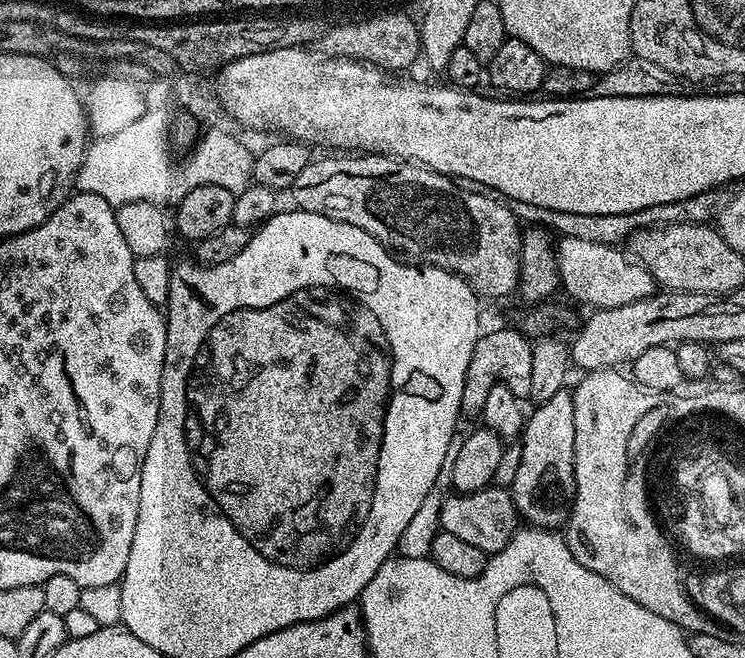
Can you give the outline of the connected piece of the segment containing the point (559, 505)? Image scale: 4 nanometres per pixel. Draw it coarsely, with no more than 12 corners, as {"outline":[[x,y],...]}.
{"outline":[[574,398],[527,413],[511,486],[534,528],[560,530],[576,494]]}

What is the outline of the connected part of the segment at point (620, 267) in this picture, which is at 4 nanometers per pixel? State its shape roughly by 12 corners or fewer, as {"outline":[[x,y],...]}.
{"outline":[[561,235],[563,291],[592,310],[653,295],[651,272],[610,244]]}

